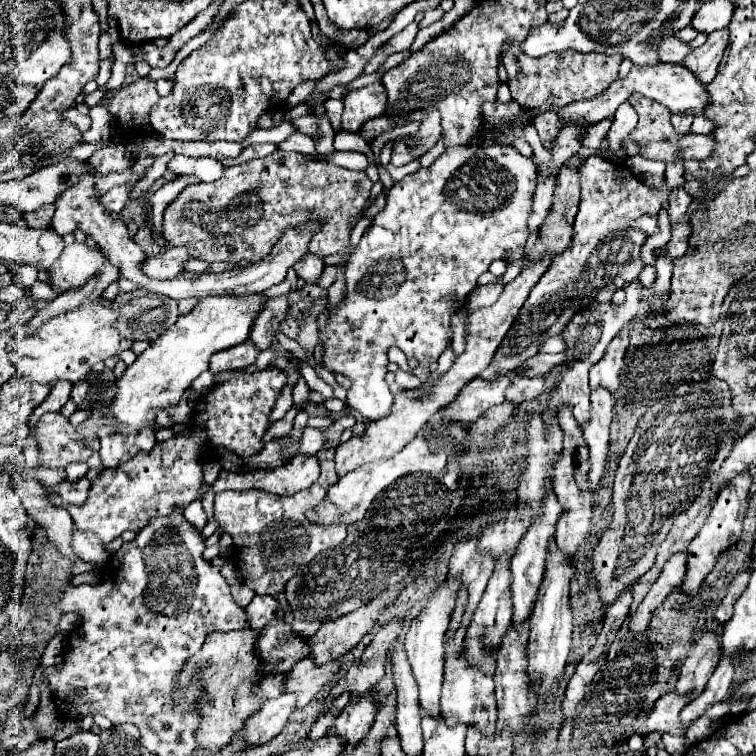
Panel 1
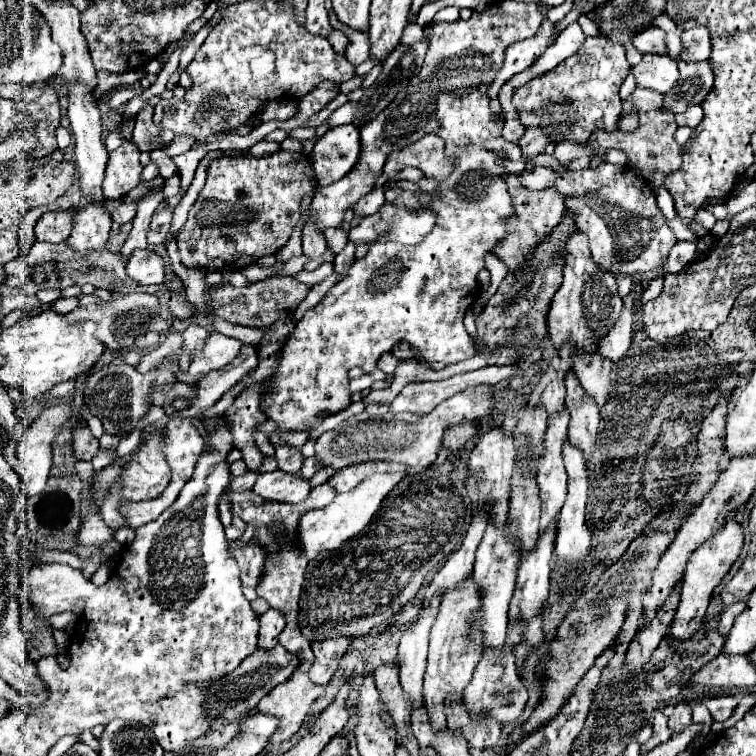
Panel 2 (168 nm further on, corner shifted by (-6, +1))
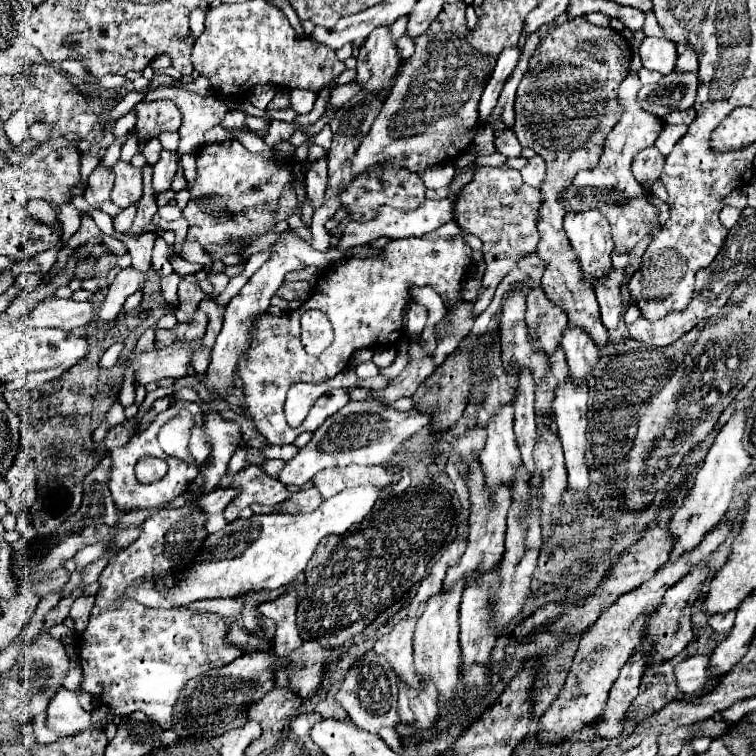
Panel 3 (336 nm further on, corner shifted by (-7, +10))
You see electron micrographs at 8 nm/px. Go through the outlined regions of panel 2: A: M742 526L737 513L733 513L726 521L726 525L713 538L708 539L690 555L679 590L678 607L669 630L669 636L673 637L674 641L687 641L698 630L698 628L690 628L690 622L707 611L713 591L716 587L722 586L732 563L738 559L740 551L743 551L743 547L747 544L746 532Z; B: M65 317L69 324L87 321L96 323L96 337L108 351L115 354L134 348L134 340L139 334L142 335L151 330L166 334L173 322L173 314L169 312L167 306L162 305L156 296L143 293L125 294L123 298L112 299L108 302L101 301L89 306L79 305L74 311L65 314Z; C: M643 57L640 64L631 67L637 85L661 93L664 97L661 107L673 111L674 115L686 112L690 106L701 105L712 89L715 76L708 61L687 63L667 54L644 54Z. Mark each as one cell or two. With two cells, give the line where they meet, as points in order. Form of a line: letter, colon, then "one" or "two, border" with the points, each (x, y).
A: one
B: one
C: two, border (677, 61), (678, 77), (676, 83), (671, 89), (662, 94)

